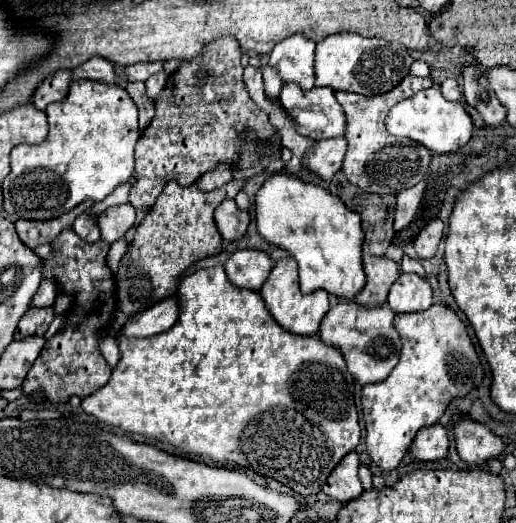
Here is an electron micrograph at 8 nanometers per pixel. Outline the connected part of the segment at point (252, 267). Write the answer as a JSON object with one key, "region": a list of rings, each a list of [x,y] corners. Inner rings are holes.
{"region":[[[239,250],[225,262],[225,274],[237,288],[249,288],[257,292],[269,276],[273,260],[259,250]]]}

